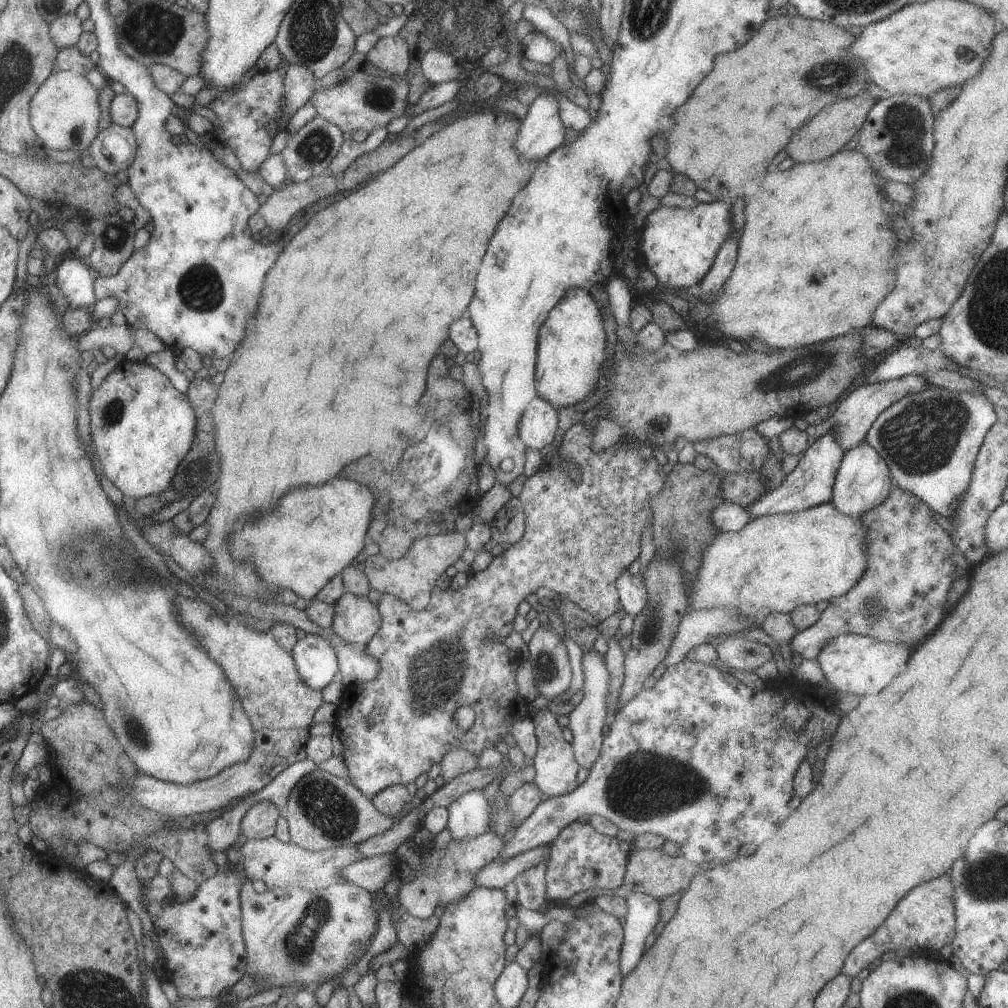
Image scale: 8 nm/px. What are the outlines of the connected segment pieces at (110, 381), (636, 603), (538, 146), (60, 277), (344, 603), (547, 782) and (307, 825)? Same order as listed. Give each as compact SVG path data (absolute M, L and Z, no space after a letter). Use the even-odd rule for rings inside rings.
M125 358L93 390L88 411L94 453L103 467L104 476L124 497L137 500L171 488L174 472L195 438L196 416L186 394L177 391L171 381L150 364L132 363Z
M627 570L615 579L619 604L625 613L638 615L646 605L646 588L639 574L632 575Z
M542 90L528 104L526 117L520 122L513 148L521 156L539 162L551 150L564 143L563 132L557 97L551 90Z
M74 257L57 261L52 276L49 280L62 290L69 300L68 307L90 306L97 301L94 295L96 272L90 268L87 260Z
M345 591L334 602L331 632L348 645L366 644L380 627L380 614L366 596Z
M547 706L541 707L531 717L536 736L536 753L533 757L534 779L532 782L541 793L547 794L548 797L569 794L577 786L575 774L577 774L578 764L574 759L572 744L561 736L561 727L559 727L556 717L551 710L548 710Z
M322 770L303 775L292 786L282 813L288 824L290 841L308 851L357 845L385 832L393 822L390 816L381 814L369 796L353 783Z

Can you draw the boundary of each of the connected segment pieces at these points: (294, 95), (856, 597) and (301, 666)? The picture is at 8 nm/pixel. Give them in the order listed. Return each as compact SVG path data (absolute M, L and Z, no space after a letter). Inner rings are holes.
M300 64L289 65L284 70L284 110L278 123L278 130L286 129L289 117L304 103L310 100L317 88L316 76Z
M895 484L876 507L862 512L858 519L866 529L865 570L847 592L828 600L827 607L820 613L819 618L809 625L809 628L793 635L788 642L792 654L795 652L802 659L815 659L821 647L824 647L829 639L839 635L865 635L878 641L901 642L901 644L921 642L925 636L929 636L943 620L949 587L956 578L963 576L971 565L957 545L953 545L951 537L935 521L934 516L935 512L922 500Z
M307 633L291 650L299 676L313 690L320 691L338 672L332 644L325 637Z

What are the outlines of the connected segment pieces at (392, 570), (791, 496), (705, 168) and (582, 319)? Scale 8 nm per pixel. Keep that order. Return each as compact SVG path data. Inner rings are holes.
M454 530L450 533L424 536L414 539L408 551L400 559L385 559L380 554L366 556L363 572L367 577L371 589L380 593L387 593L401 600L404 600L414 611L423 610L429 602L430 592L435 587L435 579L443 574L444 570L452 565L457 558L462 557L463 550L466 549L466 533Z
M825 433L815 439L803 452L796 466L784 476L783 482L773 490L761 493L754 501L751 501L744 509L751 519L769 516L789 511L800 511L809 507L826 503L832 498L832 486L845 450L833 439L833 436Z
M774 14L765 19L765 24L761 24L761 28L757 30L757 34L739 50L731 52L731 54L721 54L721 56L715 56L713 60L713 70L707 74L705 80L701 80L701 84L695 88L693 92L693 98L689 96L687 102L683 106L679 106L675 112L673 112L673 122L675 122L675 128L671 130L669 134L669 150L667 150L667 162L673 166L675 172L679 174L685 174L687 178L693 180L696 188L706 190L709 194L713 194L717 200L733 201L741 197L747 196L751 191L755 189L755 186L761 180L761 176L765 176L767 172L767 166L771 162L771 158L785 148L789 136L793 134L802 124L805 124L812 116L815 116L817 112L823 107L833 104L835 100L843 100L852 96L855 96L861 91L865 91L865 86L868 82L871 82L870 76L864 67L863 61L859 60L853 54L849 54L849 46L851 42L855 40L855 37L849 32L845 31L843 27L834 25L828 22L823 22L817 19L808 19L799 14L795 16L788 16L786 14Z
M571 289L565 292L561 299L546 316L538 332L535 365L535 390L543 400L549 401L555 408L575 406L585 400L600 385L603 368L606 364L606 339L603 331L603 320L598 304L591 294L583 289Z

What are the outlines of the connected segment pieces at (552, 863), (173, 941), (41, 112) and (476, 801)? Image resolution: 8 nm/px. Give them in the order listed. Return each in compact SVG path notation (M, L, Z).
M573 821L564 826L548 848L544 877L549 904L562 904L583 890L621 888L628 856L619 850L617 841L616 837L599 834L589 823Z
M220 871L215 876L198 884L197 892L186 902L176 902L173 897L146 903L146 909L152 920L159 946L163 948L165 968L169 970L169 980L176 988L179 999L213 998L223 990L231 988L245 971L246 950L242 939L240 911L240 884L247 879L242 871L233 873Z
M73 71L51 73L30 100L29 116L40 144L49 150L73 150L81 154L99 132L101 114L98 92L84 76Z
M467 791L449 806L447 830L451 839L472 839L486 833L490 826L490 808L483 792Z

